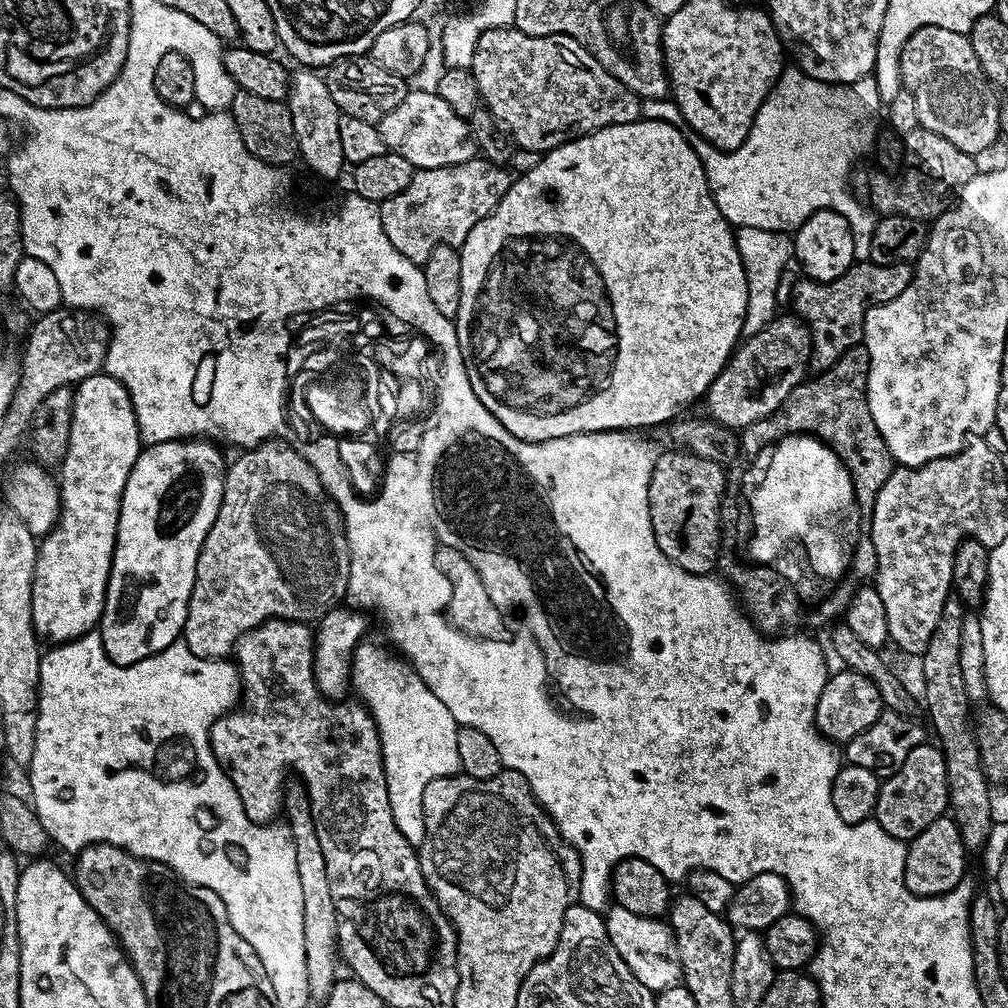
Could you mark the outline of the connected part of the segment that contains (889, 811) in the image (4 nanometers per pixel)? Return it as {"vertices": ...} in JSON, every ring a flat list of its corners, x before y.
{"vertices":[[925,742,914,746,906,762,902,762,894,775,887,777,880,785,874,819,882,826,882,830,886,830,886,834,905,842,922,834,930,822,945,815,950,808,947,762,941,749,932,744]]}

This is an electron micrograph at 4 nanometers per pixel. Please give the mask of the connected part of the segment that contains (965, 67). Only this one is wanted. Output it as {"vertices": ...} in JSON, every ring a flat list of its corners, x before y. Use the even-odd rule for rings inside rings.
{"vertices":[[942,26,914,30,906,46,902,46,900,83,914,94,920,127,946,138,965,157,986,151,996,135,1001,135,999,106,993,101,992,92,988,92,991,81,983,73,965,33,942,30]]}

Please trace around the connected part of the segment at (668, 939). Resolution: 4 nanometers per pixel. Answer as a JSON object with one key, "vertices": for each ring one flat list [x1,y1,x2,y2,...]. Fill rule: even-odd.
{"vertices":[[619,906,607,909,604,916,604,925,610,934,610,942,614,942,614,950,630,966,634,978,642,982,653,994,675,988,681,983,681,968,679,954,676,949,675,938,672,929,663,919,651,916,639,916,631,910]]}

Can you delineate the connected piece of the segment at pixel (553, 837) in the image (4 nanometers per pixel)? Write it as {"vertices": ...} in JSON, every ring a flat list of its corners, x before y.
{"vertices":[[511,770,502,771,489,780,470,778,463,774,436,778,430,782,430,786,426,786,422,794,422,810,426,822,424,837,428,839,428,864,420,865,422,874,428,872,426,882,432,880,428,889,433,894,440,892,436,900,448,921,452,923,452,929,456,931,456,965,470,973,529,972,539,960,544,960,556,949,556,943,562,934,566,910,571,904,577,903,580,894,580,855,560,837,556,824,536,801,536,795,533,794,526,778]]}

